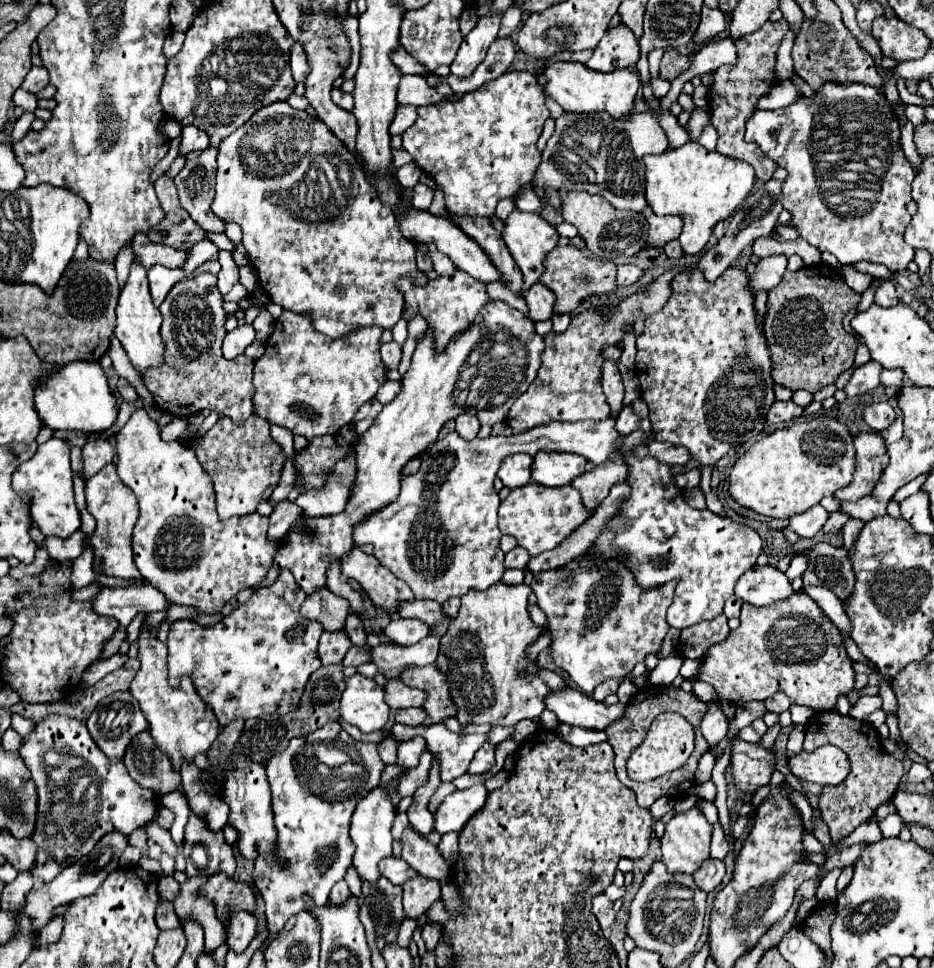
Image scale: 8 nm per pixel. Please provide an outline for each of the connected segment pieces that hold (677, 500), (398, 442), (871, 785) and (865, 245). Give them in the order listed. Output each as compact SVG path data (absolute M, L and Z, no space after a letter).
M641 429L623 439L621 451L629 453L625 463L629 467L627 483L631 495L621 505L619 513L603 525L587 557L595 559L601 555L603 561L625 559L625 567L643 589L657 589L677 579L673 605L667 609L667 623L675 629L683 629L723 613L723 605L733 595L737 579L755 567L763 541L751 527L739 525L729 517L719 517L709 509L699 511L689 507L675 485L671 465L653 457L633 457L639 445L649 445L653 439L653 431L643 433Z
M491 301L479 311L467 331L451 339L443 355L435 355L431 351L431 339L423 339L413 353L401 393L383 407L375 423L355 443L357 477L345 509L337 515L305 519L303 531L291 531L257 589L273 585L283 569L293 573L307 595L327 587L327 557L341 561L355 547L353 529L397 499L401 469L437 439L441 425L461 413L473 413L481 425L505 421L513 401L527 391L541 367L541 343L531 343L531 349L523 349L523 341L533 337L535 329L529 317L503 301Z
M819 711L811 717L807 723L807 733L805 733L805 751L815 751L817 747L823 745L835 745L841 751L847 753L851 761L851 773L849 777L835 787L825 787L823 795L819 799L819 811L823 815L823 821L829 821L829 831L831 839L845 839L859 827L861 823L869 821L875 813L875 809L893 799L897 785L901 777L905 775L903 763L893 759L881 745L879 735L875 727L867 721L857 721L849 715L841 715L837 711Z
M827 83L827 87L823 87L823 91L817 91L815 97L811 97L811 99L803 97L801 101L797 101L789 107L783 107L783 109L755 111L751 115L751 119L747 121L745 139L751 141L751 143L757 143L765 155L769 155L779 167L789 171L789 177L783 183L783 207L787 211L791 211L791 215L793 215L791 225L799 231L799 235L803 239L807 239L819 251L831 251L839 259L839 263L843 263L843 265L851 265L851 263L857 263L857 261L871 261L871 263L885 265L893 273L899 273L899 271L907 269L907 263L913 261L915 249L905 243L903 233L905 233L907 223L911 221L911 215L907 213L907 203L911 201L911 183L915 179L915 173L911 169L911 163L905 159L905 153L903 153L901 143L899 143L899 139L901 139L899 123L897 123L897 119L891 111L887 99L883 97L883 93L879 93L875 87L867 87L867 85L859 85L859 83L855 83L851 87L831 87L831 83Z

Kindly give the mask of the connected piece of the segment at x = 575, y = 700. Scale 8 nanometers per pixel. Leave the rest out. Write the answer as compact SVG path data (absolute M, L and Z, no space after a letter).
M563 689L557 693L549 693L545 701L547 709L551 709L561 723L587 727L595 731L605 731L611 723L623 719L625 705L615 703L611 707L595 701L593 697L577 691L577 689Z

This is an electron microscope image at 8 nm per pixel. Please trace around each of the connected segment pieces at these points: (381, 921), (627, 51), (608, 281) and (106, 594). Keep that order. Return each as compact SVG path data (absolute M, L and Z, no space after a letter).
M381 877L379 883L363 883L363 897L375 921L377 937L383 937L385 945L397 943L399 925L405 919L401 905L401 887Z
M615 27L605 33L593 51L591 59L585 63L593 71L613 71L635 65L639 59L639 45L635 43L635 35L627 31L627 27Z
M573 245L567 247L555 247L553 251L547 253L547 259L543 261L543 273L539 277L539 283L547 285L551 291L557 295L555 311L553 313L571 313L577 309L577 305L591 297L591 295L609 295L617 291L617 265L615 263L603 263L603 261L593 261L583 255Z
M149 583L137 587L101 587L91 599L93 611L99 615L115 617L120 625L116 634L105 644L99 660L105 660L118 653L127 634L127 627L137 613L153 613L167 609L169 603Z

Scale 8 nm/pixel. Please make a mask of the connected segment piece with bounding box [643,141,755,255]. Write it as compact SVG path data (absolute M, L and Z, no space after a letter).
M689 141L683 147L669 149L661 155L645 155L643 161L647 163L647 203L655 215L677 215L683 219L678 240L687 255L697 255L707 245L713 227L735 211L755 183L755 171L749 163L735 161L717 151L707 151L697 141Z

